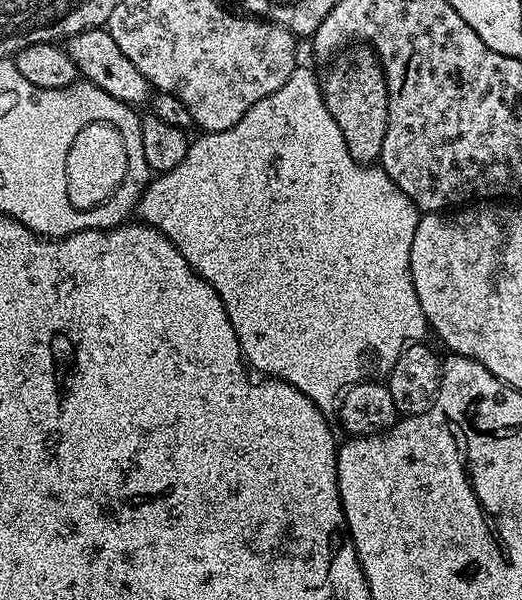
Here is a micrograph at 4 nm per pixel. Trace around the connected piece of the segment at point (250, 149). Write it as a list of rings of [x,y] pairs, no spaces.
[[[296,67],[273,91],[273,95],[265,95],[261,103],[253,103],[249,111],[233,127],[216,133],[204,132],[187,146],[185,159],[173,167],[173,171],[152,176],[147,188],[139,196],[137,217],[140,222],[160,229],[185,255],[189,267],[197,275],[201,275],[221,295],[221,303],[225,303],[225,311],[229,315],[229,323],[239,340],[239,352],[246,364],[256,374],[266,375],[297,387],[317,408],[331,411],[345,390],[356,382],[364,380],[367,364],[371,357],[376,357],[385,367],[391,367],[411,342],[422,342],[429,333],[425,315],[421,311],[421,303],[417,299],[417,291],[413,287],[413,275],[409,267],[409,251],[413,247],[413,235],[417,231],[421,211],[402,193],[389,179],[389,175],[378,164],[362,165],[349,155],[349,147],[345,147],[345,135],[341,135],[341,127],[337,127],[337,119],[329,115],[329,107],[325,107],[323,90],[317,80],[317,73],[311,69]]]

